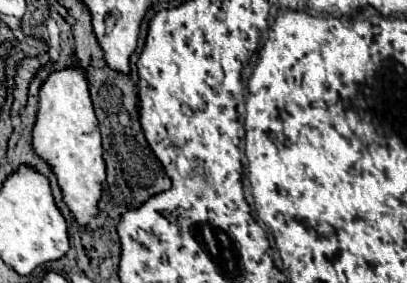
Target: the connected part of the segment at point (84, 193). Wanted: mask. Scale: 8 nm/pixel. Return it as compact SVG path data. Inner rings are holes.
M79 67L57 71L43 83L31 145L37 157L55 173L63 201L79 227L87 227L97 217L97 205L105 181L105 159L99 123L89 97L89 85Z

